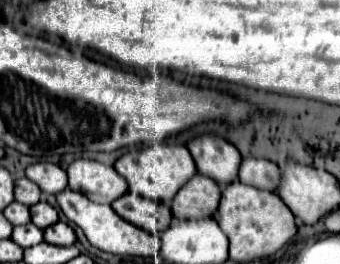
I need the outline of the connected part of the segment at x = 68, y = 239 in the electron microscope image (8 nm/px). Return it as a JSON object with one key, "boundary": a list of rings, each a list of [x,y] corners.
{"boundary":[[[58,221],[56,225],[44,229],[44,241],[48,241],[50,245],[74,245],[76,233],[70,225]]]}

